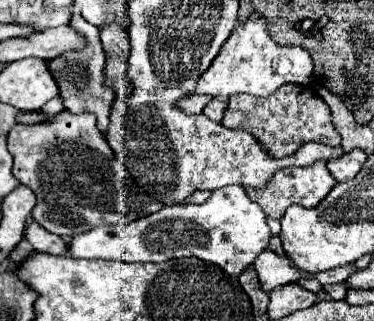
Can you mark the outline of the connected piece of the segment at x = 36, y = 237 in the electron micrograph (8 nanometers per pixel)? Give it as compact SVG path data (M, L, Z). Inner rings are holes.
M36 221L28 223L26 227L26 239L36 251L50 253L50 255L64 255L66 253L66 239L42 229L42 225L36 225Z

